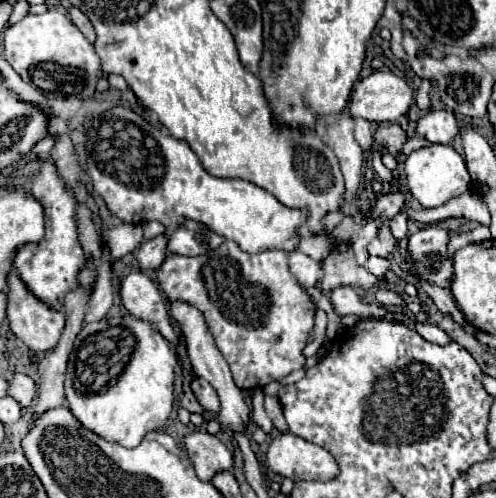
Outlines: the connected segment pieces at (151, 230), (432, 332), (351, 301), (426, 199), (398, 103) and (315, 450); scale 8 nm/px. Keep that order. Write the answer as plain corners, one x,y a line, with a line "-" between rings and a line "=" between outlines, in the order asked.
157,221
144,222
141,227
144,232
145,240
154,238
165,232
165,227
=
418,323
416,325
416,333
420,333
426,341
430,341
430,343
440,343
440,345
446,345
448,341
450,341
450,337
442,331
442,329
438,329
438,327
434,327
434,325
422,325
422,323
=
336,287
330,291
330,303
334,307
336,315
358,315
362,319
370,319
370,317
386,317
386,319
402,319
400,313
392,313
386,311
380,305
372,305
372,303
362,303
358,293
354,291
354,287
=
430,145
430,147
410,153
406,159
406,181
408,181
410,195
426,209
428,207
442,207
450,199
466,193
472,185
466,163
454,151
452,145
=
372,71
366,79
354,85
348,111
352,119
362,117
370,123
394,123
398,117
408,113
410,103
412,103
412,89
406,85
404,79
396,77
390,71
=
280,433
272,439
266,453
266,465
270,471
280,477
290,477
292,481
330,481
338,475
338,463
326,449
294,433

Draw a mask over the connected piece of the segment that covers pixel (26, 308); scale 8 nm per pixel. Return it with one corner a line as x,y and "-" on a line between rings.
12,269
6,277
8,283
8,309
6,309
6,317
10,321
10,329
12,333
24,341
24,345
32,351
50,351
56,347
62,331
64,331
64,313
62,311
52,311
48,305
44,305
42,301
38,301
34,295
30,295
30,291
26,289
26,285
22,283
22,279
18,277
18,273

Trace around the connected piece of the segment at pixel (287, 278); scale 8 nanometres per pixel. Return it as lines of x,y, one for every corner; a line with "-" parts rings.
224,241
218,249
198,255
198,257
180,257
168,255
162,267
156,271
160,289
170,301
186,301
196,305
216,339
216,347
222,351
224,359
230,365
232,377
240,389
258,389
272,381
282,381
296,369
302,369
306,357
302,349
310,339
314,327
314,303
308,293
296,283
288,271
286,251
264,249
260,253
246,253
234,241

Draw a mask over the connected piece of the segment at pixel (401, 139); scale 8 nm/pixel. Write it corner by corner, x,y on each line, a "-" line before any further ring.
390,125
390,127
378,127
374,133
376,143
388,147
392,155
400,155
402,147
406,143
406,133
402,131
400,125

